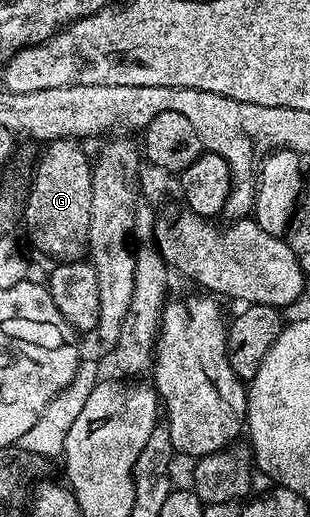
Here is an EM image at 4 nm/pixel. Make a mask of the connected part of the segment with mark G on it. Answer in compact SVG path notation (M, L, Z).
M54 139L44 144L45 152L37 159L29 196L23 199L23 223L37 251L57 263L75 263L86 254L91 229L91 155L75 139Z

